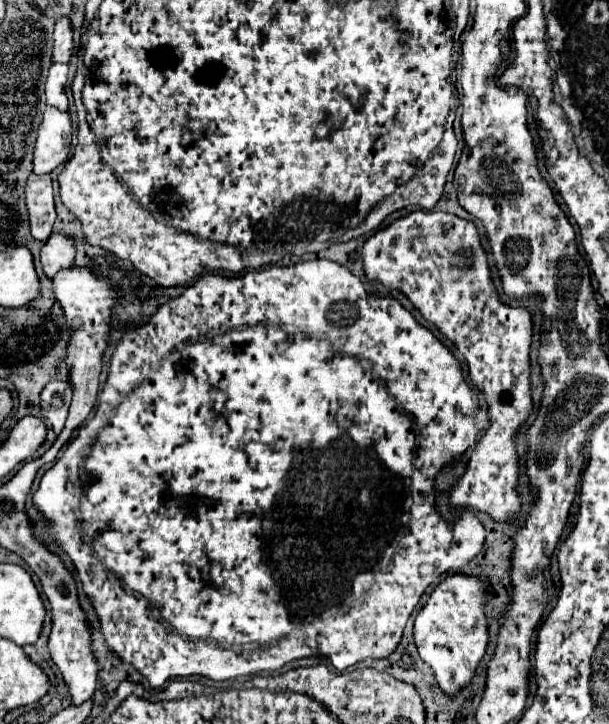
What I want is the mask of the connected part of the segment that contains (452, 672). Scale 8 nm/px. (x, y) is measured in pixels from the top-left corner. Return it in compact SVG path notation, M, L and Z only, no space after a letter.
M455 574L455 576L445 578L441 584L433 588L425 608L421 608L421 612L415 618L415 644L417 644L419 656L435 670L435 678L439 686L449 696L455 696L459 690L463 690L471 682L475 668L487 650L489 636L487 636L487 620L483 612L485 600L487 600L487 584L481 578L469 578L463 574Z

